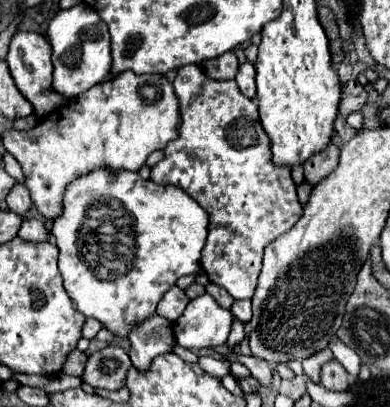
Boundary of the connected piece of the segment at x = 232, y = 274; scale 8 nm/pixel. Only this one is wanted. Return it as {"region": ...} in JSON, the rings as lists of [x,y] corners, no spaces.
{"region":[[[191,65],[191,67],[179,67],[177,69],[177,77],[173,81],[173,89],[175,89],[175,95],[179,99],[179,117],[181,117],[181,123],[179,123],[179,137],[171,143],[167,143],[165,147],[165,159],[159,161],[157,165],[151,167],[151,179],[155,183],[161,183],[161,185],[175,185],[175,187],[181,187],[185,193],[189,193],[207,213],[209,213],[209,237],[207,237],[207,243],[201,251],[201,269],[209,275],[211,283],[217,283],[219,287],[227,289],[233,299],[251,299],[253,293],[255,293],[255,287],[257,287],[257,277],[259,277],[259,271],[261,271],[261,259],[263,259],[263,249],[279,235],[287,233],[297,221],[299,217],[303,215],[303,205],[299,203],[297,199],[297,185],[291,177],[291,169],[289,167],[283,167],[283,171],[277,171],[275,163],[271,163],[271,141],[269,141],[269,135],[263,131],[263,125],[259,121],[259,113],[257,113],[257,101],[255,99],[247,99],[245,95],[239,93],[237,89],[237,83],[235,81],[213,81],[209,79],[203,69],[199,65]]]}

